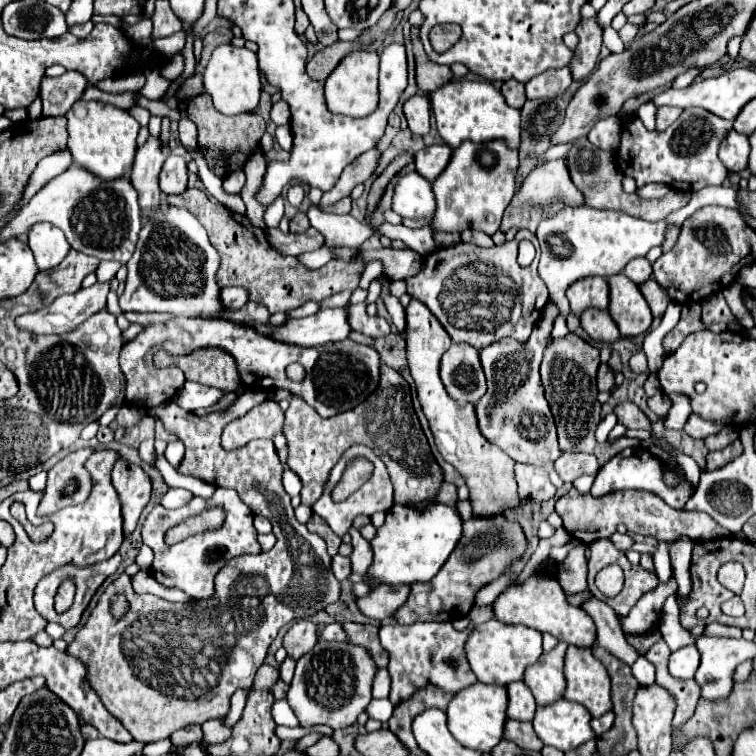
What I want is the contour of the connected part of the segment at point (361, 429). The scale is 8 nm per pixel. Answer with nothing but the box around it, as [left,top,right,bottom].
[284,364,444,506]

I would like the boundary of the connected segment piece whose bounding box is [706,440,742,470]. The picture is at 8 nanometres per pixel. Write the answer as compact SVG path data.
M740 440L732 442L732 446L726 446L724 450L710 452L708 458L706 458L706 462L708 462L706 470L716 470L716 468L720 468L720 466L726 466L728 462L732 462L732 460L734 460L736 456L740 456L740 454L742 454L742 442L740 442Z

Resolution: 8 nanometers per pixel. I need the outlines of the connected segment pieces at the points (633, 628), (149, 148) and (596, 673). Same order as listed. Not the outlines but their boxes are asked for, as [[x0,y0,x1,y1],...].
[[618,576,677,636],[130,138,166,218],[566,646,612,718]]

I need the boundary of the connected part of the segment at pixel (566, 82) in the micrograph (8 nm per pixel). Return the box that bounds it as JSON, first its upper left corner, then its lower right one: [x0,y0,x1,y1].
[526,66,572,98]

